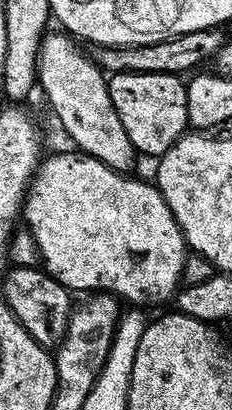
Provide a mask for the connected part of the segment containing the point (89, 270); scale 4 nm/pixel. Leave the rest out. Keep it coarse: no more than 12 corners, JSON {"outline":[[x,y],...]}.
{"outline":[[68,150],[23,220],[44,271],[130,305],[176,297],[187,259],[152,183]]}

